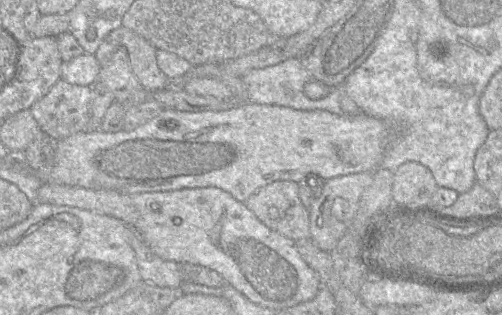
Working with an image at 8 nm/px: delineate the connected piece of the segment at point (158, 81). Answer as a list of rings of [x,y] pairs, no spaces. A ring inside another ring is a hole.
[[[120,26],[119,28],[111,31],[103,39],[94,55],[96,56],[99,64],[103,67],[110,63],[114,53],[119,47],[125,47],[127,49],[130,66],[133,70],[134,75],[139,80],[144,89],[150,92],[155,92],[169,86],[171,80],[168,79],[168,77],[160,70],[157,63],[157,49],[141,35],[128,28]]]

